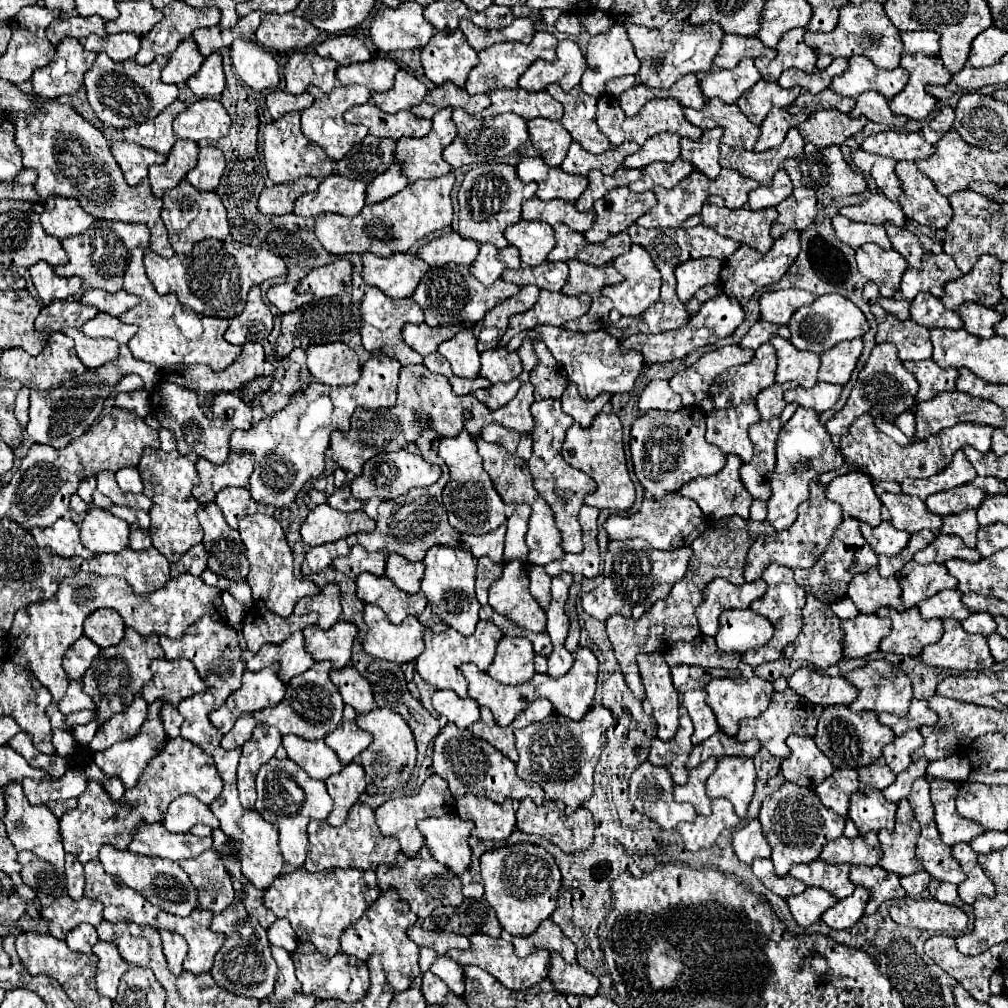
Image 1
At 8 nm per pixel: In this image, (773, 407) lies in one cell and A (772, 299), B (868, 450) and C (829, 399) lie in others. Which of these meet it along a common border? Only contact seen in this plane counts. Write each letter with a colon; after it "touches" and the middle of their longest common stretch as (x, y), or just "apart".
A: apart
B: apart
C: touches (784, 393)

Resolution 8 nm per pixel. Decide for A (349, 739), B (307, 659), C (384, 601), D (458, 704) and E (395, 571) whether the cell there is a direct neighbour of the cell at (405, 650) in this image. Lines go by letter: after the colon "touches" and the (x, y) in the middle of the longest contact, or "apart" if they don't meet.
A: apart
B: apart
C: touches (393, 622)
D: apart
E: apart

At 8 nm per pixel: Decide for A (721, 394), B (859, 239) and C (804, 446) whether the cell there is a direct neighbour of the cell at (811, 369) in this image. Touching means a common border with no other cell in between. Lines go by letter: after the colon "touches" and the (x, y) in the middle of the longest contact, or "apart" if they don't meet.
A: touches (777, 359)
B: apart
C: apart

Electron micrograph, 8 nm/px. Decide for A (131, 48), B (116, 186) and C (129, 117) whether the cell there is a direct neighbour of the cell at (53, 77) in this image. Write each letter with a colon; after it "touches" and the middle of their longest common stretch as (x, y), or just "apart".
A: touches (86, 49)
B: touches (48, 99)
C: touches (88, 69)

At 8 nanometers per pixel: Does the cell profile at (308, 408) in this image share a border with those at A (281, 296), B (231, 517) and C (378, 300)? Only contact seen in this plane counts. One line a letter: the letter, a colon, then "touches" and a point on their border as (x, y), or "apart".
A: apart
B: touches (259, 500)
C: touches (388, 356)

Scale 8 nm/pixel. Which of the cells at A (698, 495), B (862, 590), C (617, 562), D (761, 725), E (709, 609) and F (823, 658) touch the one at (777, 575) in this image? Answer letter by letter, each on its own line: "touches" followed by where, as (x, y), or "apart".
A: apart
B: apart
C: apart
D: apart
E: touches (763, 594)
F: touches (801, 625)

